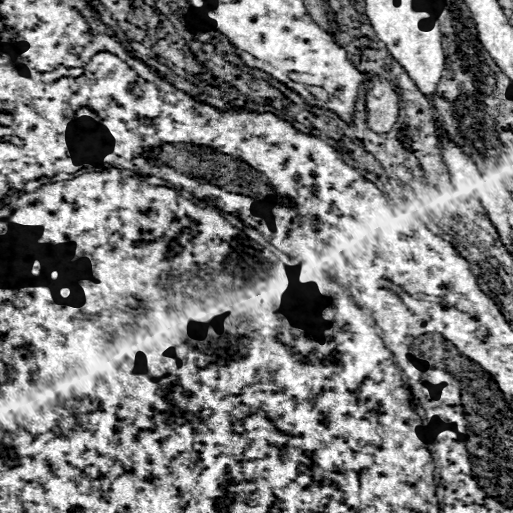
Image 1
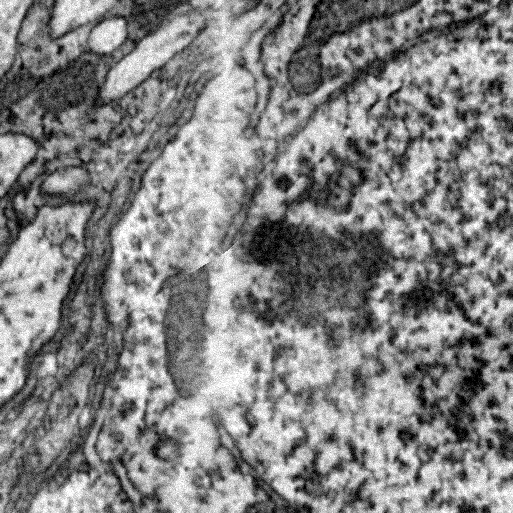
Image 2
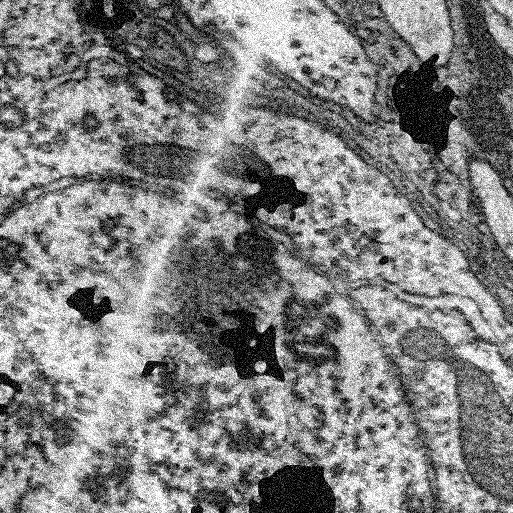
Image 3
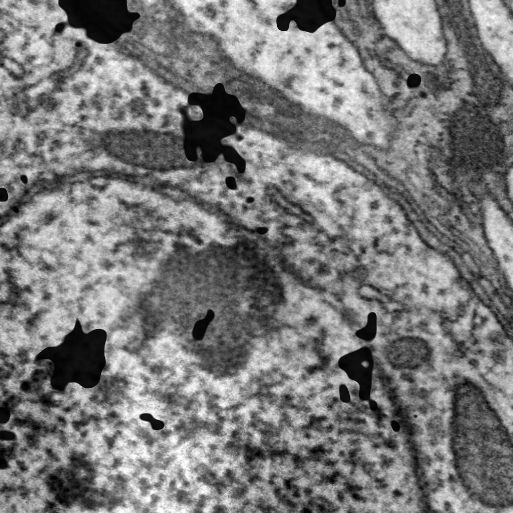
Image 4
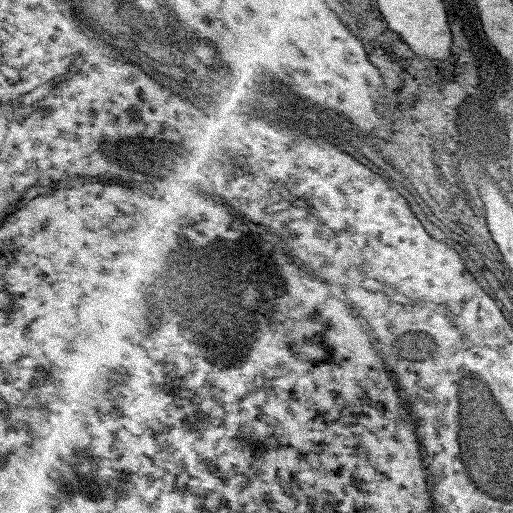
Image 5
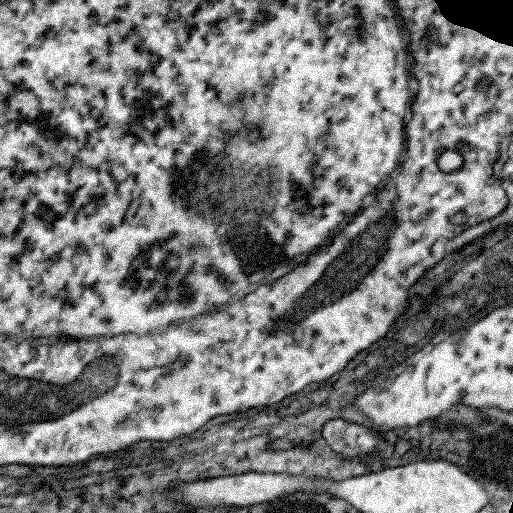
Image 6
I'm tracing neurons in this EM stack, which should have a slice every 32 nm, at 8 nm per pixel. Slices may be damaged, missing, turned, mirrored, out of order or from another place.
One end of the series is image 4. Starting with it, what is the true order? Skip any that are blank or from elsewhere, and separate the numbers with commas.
4, 5, 3, 2, 1, 6

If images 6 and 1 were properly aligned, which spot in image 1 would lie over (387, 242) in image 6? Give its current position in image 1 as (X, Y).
(186, 146)

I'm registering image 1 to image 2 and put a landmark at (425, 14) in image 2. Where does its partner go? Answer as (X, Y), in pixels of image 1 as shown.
(458, 480)

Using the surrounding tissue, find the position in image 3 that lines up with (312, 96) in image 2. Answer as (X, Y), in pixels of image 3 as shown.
(401, 347)

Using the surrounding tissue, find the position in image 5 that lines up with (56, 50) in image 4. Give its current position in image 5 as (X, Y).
(52, 57)

